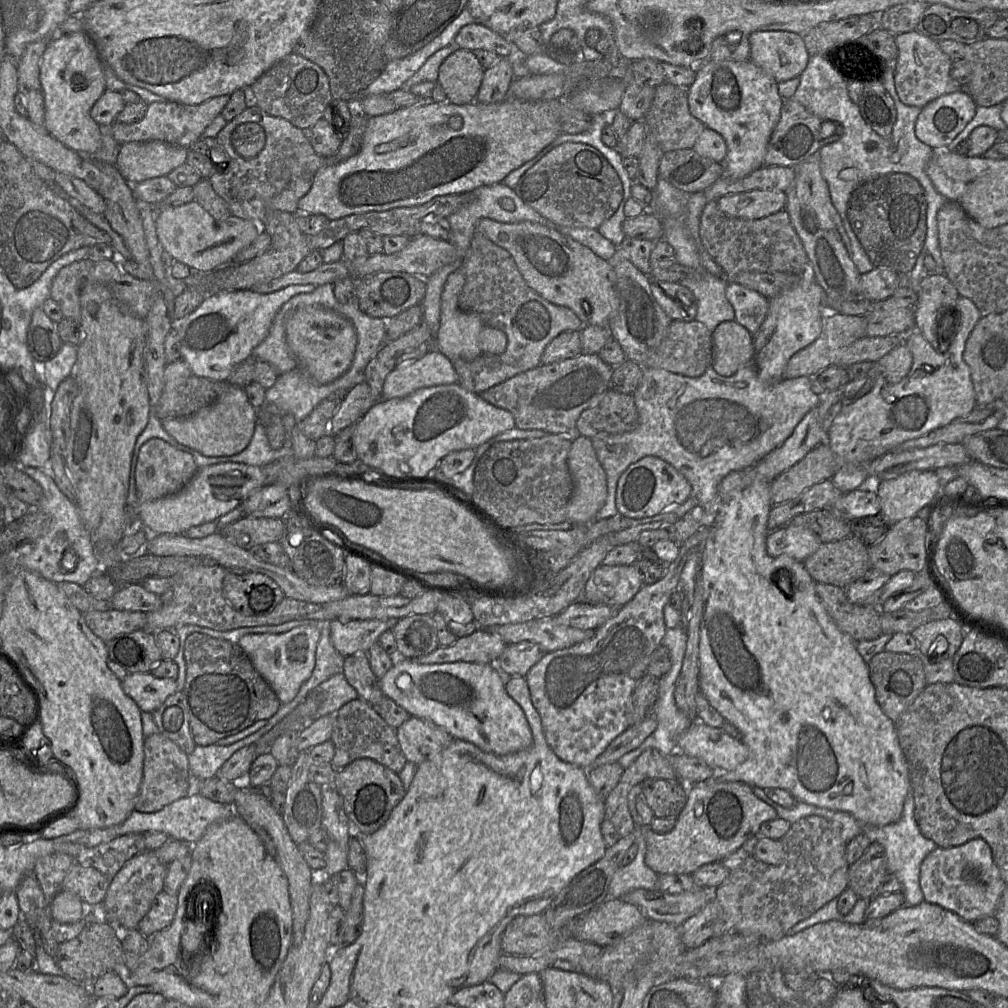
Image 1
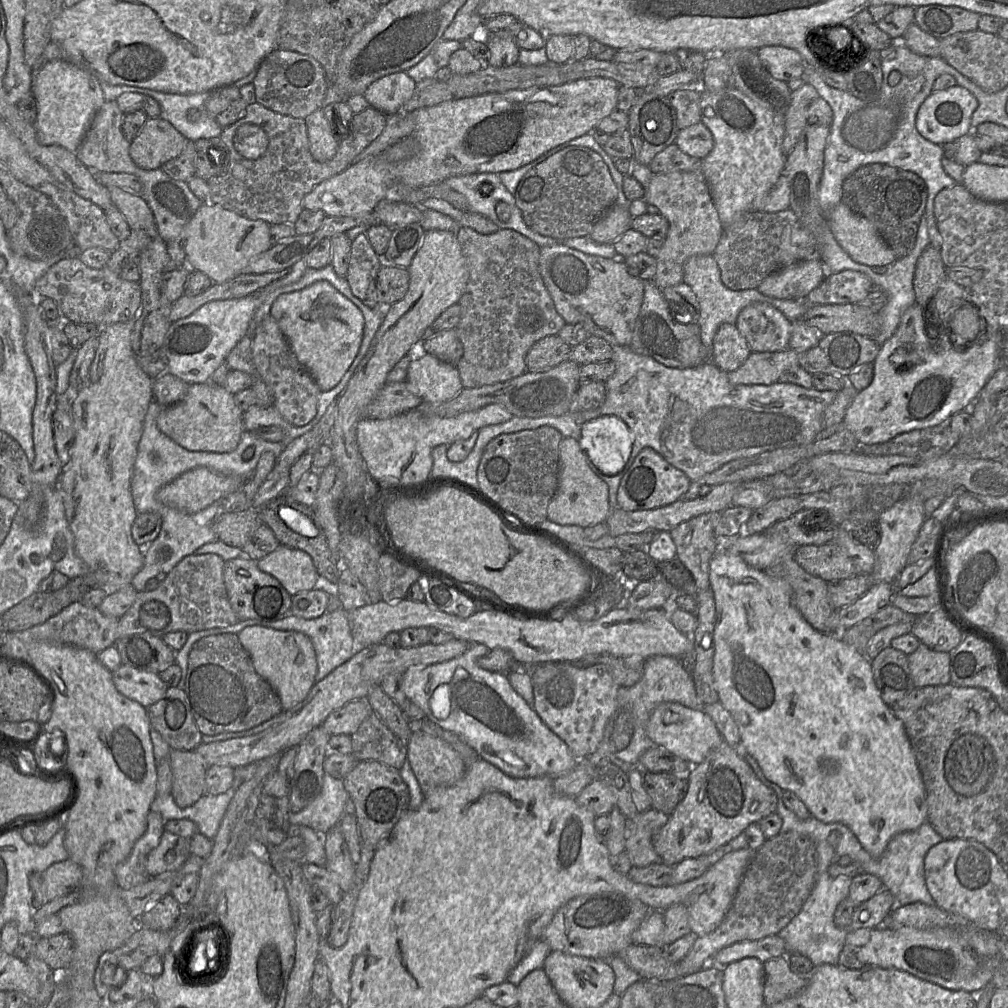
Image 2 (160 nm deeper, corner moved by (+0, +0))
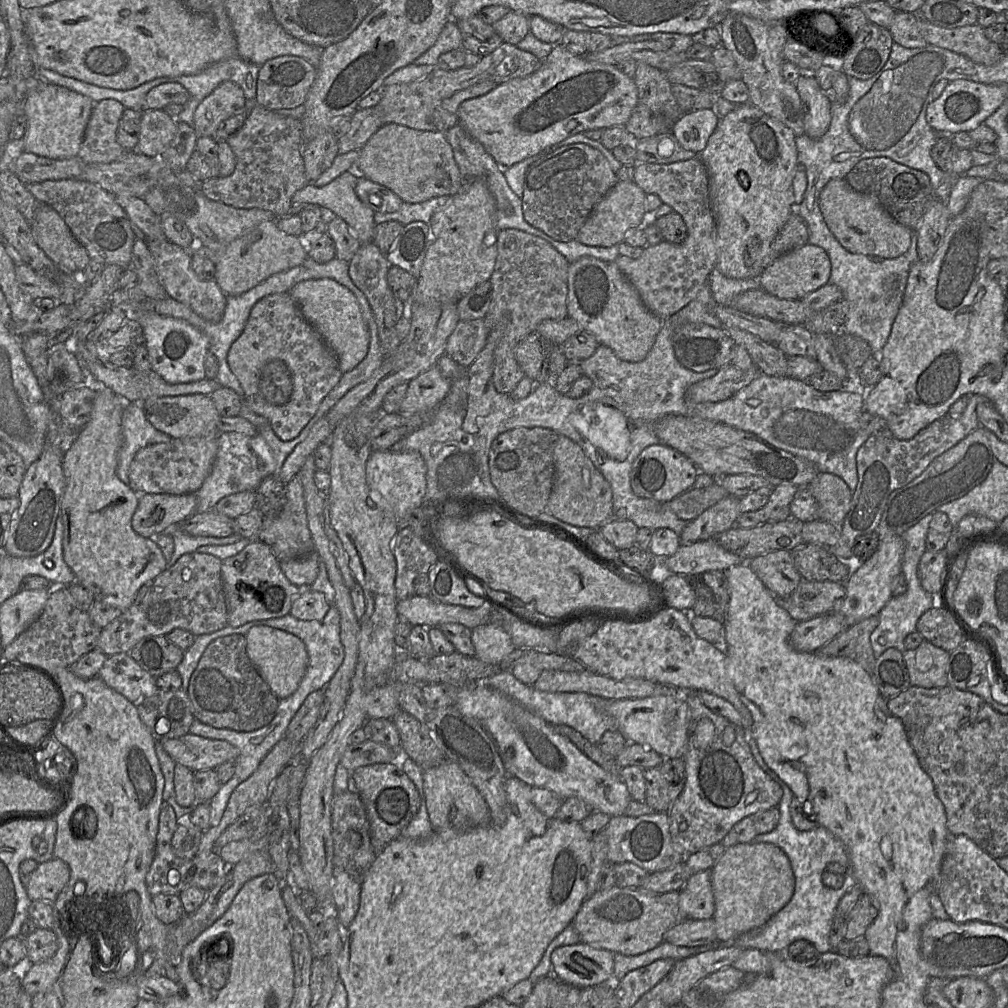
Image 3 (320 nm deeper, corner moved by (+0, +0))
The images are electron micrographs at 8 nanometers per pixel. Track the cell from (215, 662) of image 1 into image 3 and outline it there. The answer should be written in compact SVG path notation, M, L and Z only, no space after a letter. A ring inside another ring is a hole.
M240 634L219 637L209 643L192 673L187 695L194 718L214 728L238 732L255 731L269 724L279 704L249 659L245 636Z

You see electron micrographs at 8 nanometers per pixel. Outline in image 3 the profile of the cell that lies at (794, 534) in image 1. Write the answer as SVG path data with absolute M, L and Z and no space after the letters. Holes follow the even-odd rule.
M711 539L690 545L680 544L674 555L664 559L669 573L697 578L707 571L725 571L742 563L745 562L739 556Z

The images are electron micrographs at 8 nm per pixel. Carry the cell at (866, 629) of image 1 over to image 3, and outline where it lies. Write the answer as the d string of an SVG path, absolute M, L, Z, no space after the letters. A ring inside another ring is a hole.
M772 551L745 563L778 600L789 596L802 581L790 551Z

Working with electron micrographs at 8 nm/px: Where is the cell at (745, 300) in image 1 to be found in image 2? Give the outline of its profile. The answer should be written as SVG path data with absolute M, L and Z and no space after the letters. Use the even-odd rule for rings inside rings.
M768 303L746 306L735 325L752 352L778 352L789 348L792 321Z

